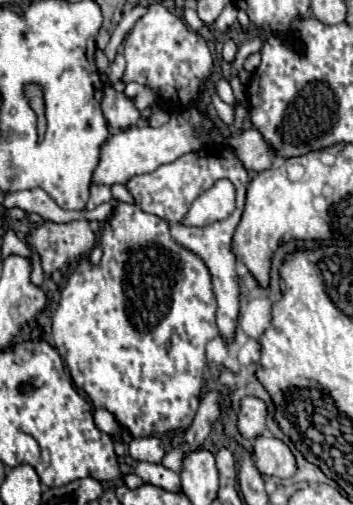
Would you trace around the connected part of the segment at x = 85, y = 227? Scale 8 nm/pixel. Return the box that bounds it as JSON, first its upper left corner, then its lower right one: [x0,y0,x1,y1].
[31,220,95,276]

